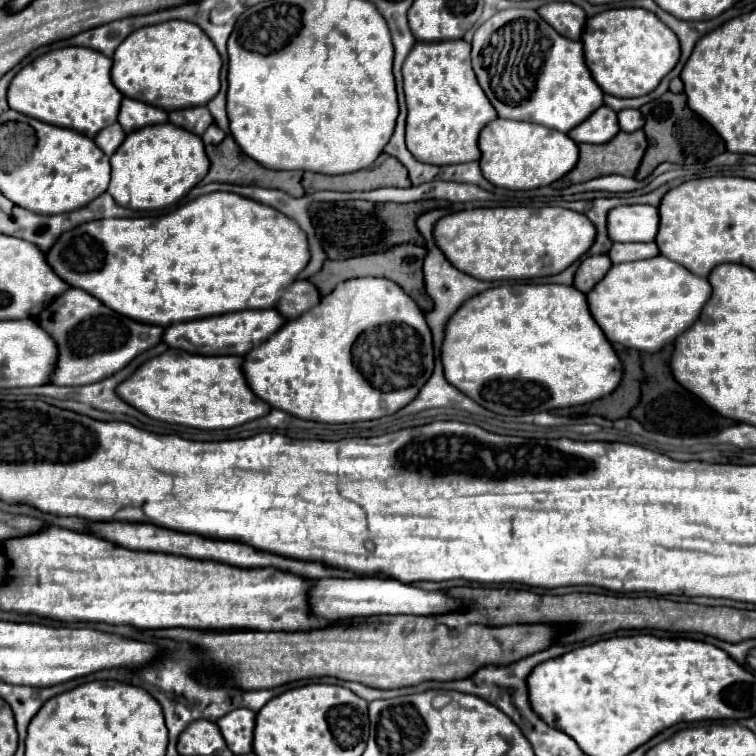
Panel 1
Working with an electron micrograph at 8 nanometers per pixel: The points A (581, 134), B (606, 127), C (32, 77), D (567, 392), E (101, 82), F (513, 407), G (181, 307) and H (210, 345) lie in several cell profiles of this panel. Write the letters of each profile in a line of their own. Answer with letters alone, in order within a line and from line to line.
A B
C E
D F
G
H

